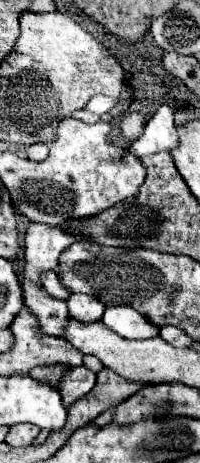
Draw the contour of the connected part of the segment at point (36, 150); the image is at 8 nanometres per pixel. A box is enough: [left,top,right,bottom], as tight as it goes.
[27,143,47,161]

